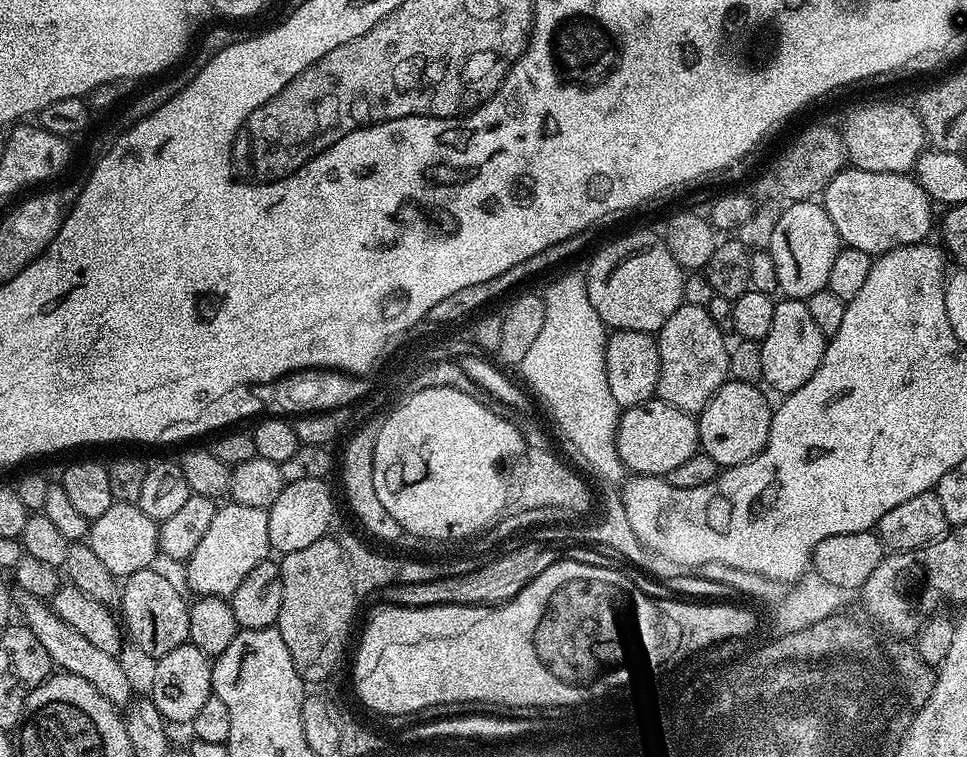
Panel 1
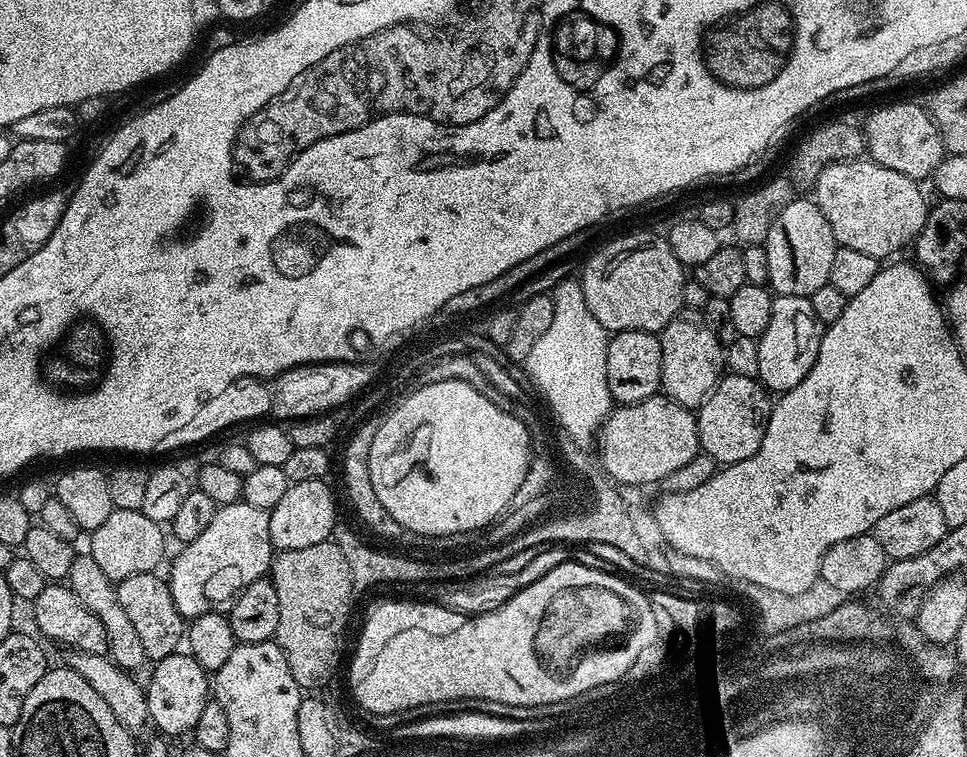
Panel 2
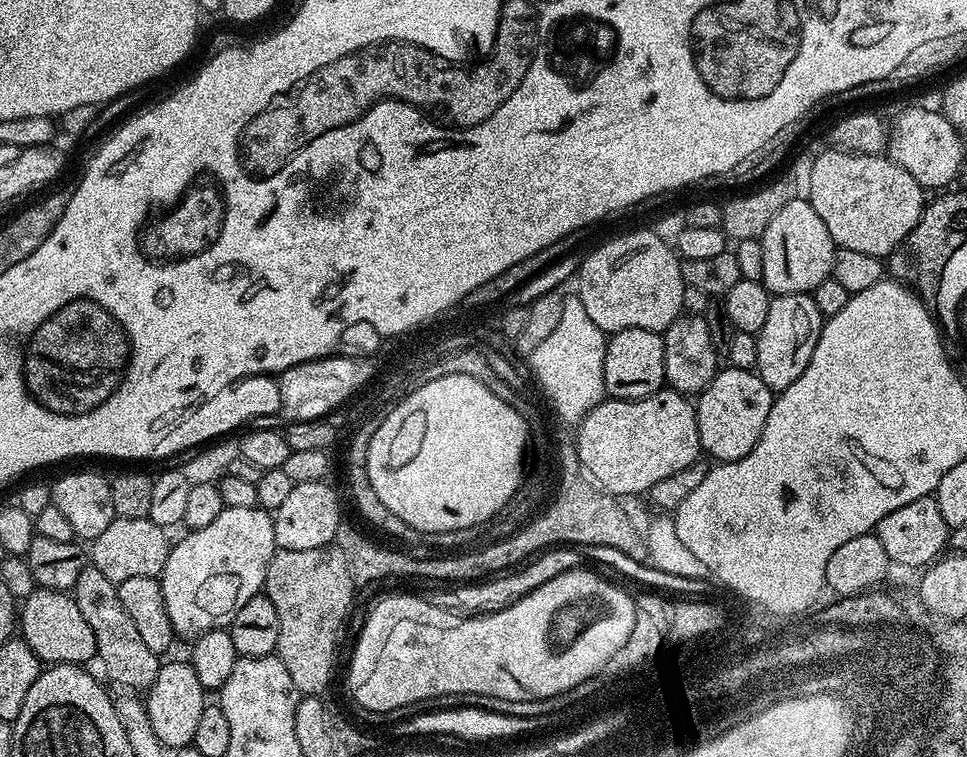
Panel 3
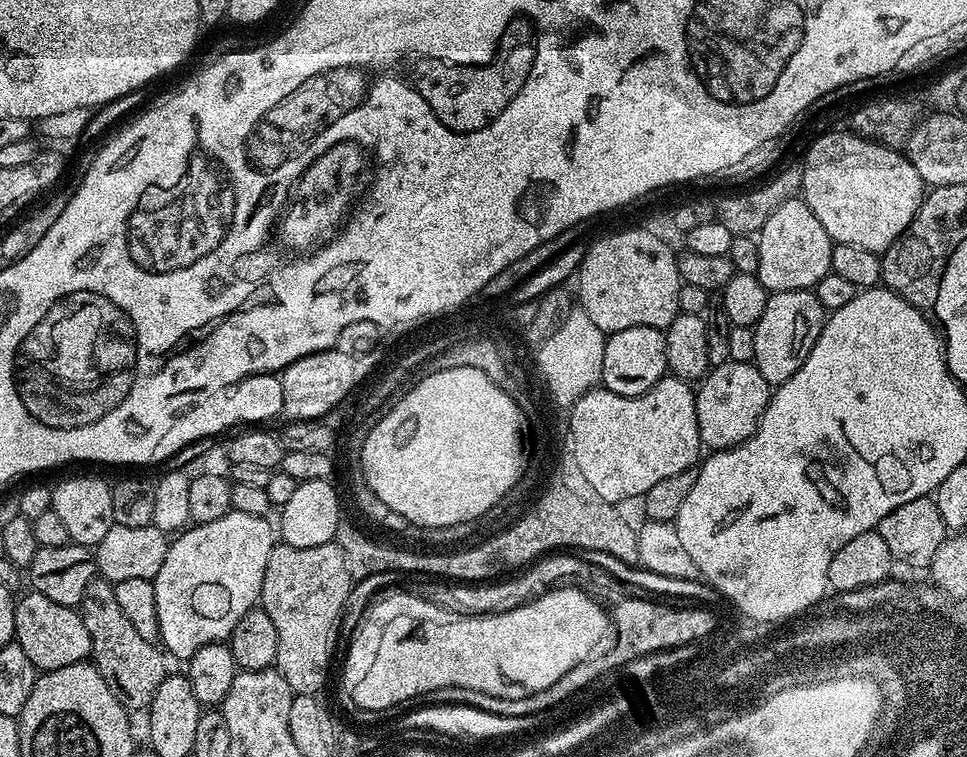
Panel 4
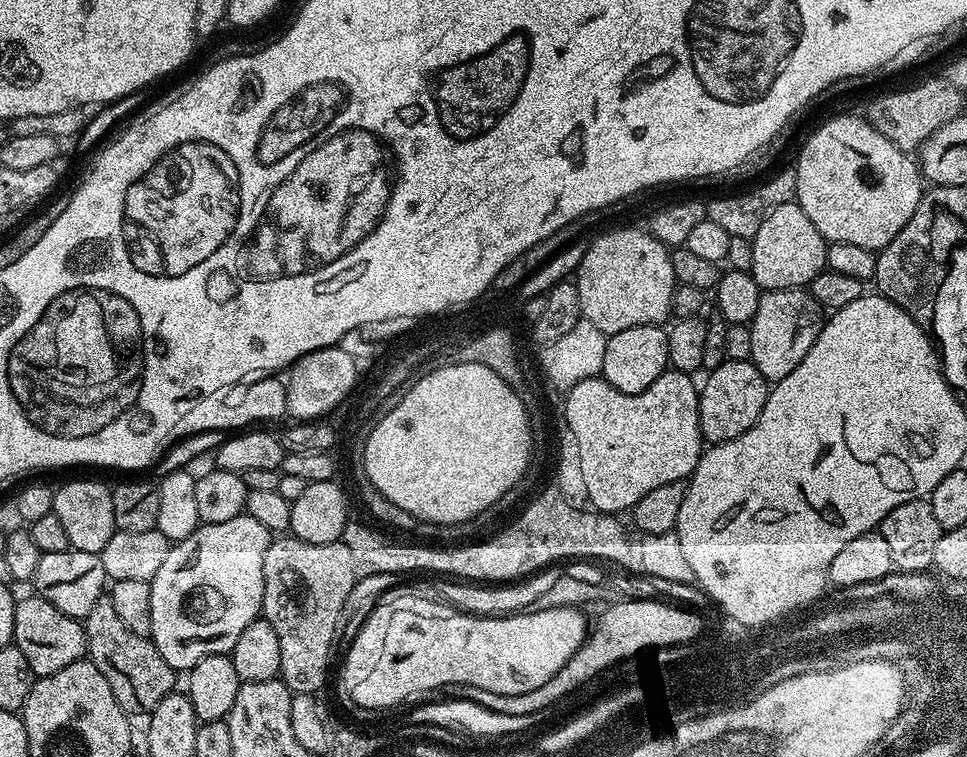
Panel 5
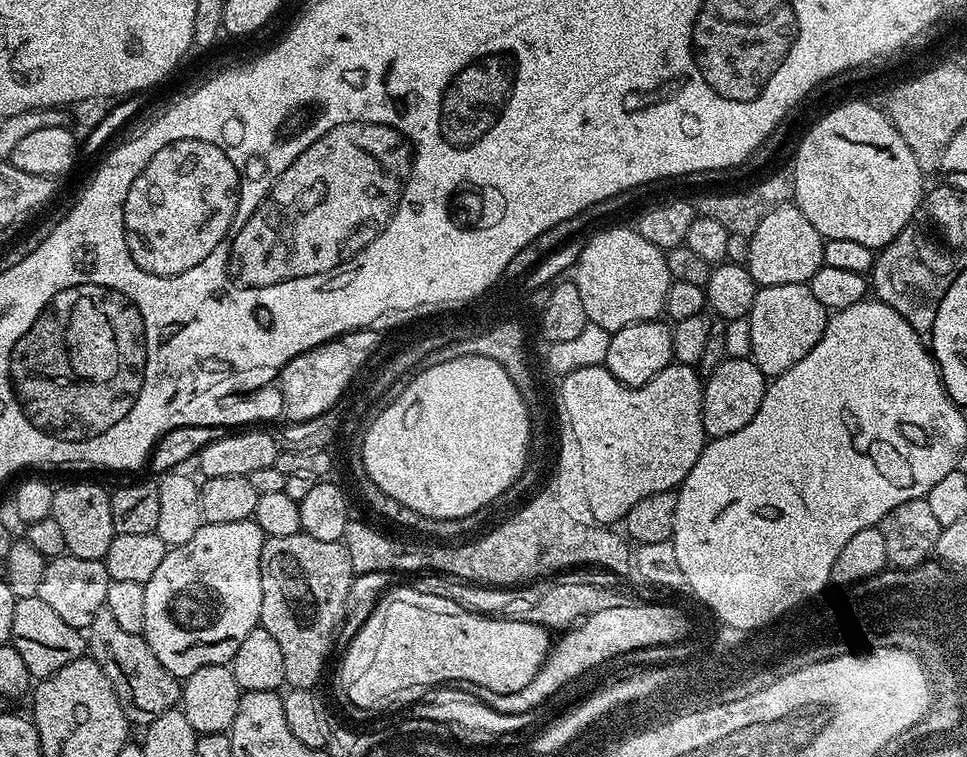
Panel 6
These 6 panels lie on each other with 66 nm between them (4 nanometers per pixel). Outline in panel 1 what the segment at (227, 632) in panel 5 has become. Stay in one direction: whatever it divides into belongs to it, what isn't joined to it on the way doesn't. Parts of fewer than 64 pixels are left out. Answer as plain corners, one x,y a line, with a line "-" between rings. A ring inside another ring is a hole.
225,503
217,507
214,522
210,522
202,542
194,546
194,554
186,561
188,567
188,584
196,591
197,597
222,596
230,598
238,586
242,586
246,574
254,570
263,560
269,559
272,543
268,514
263,508

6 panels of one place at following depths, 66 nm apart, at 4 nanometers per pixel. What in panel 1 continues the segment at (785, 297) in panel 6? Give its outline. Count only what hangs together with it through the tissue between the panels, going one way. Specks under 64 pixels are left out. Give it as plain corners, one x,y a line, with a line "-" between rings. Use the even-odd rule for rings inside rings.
781,299
774,310
774,322
770,325
770,334
759,341
762,350
762,380
768,383
779,394
798,390
810,382
810,374
818,370
826,338
818,330
813,316
810,315
807,303
803,300

